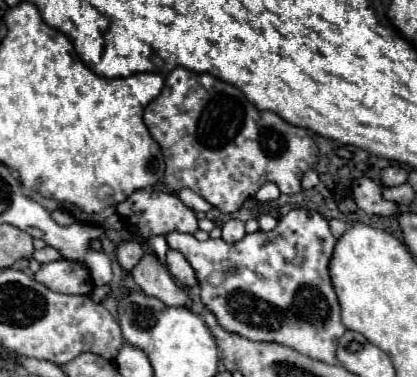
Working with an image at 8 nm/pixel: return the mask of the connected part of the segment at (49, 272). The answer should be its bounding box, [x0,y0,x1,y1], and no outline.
[34,260,94,294]

